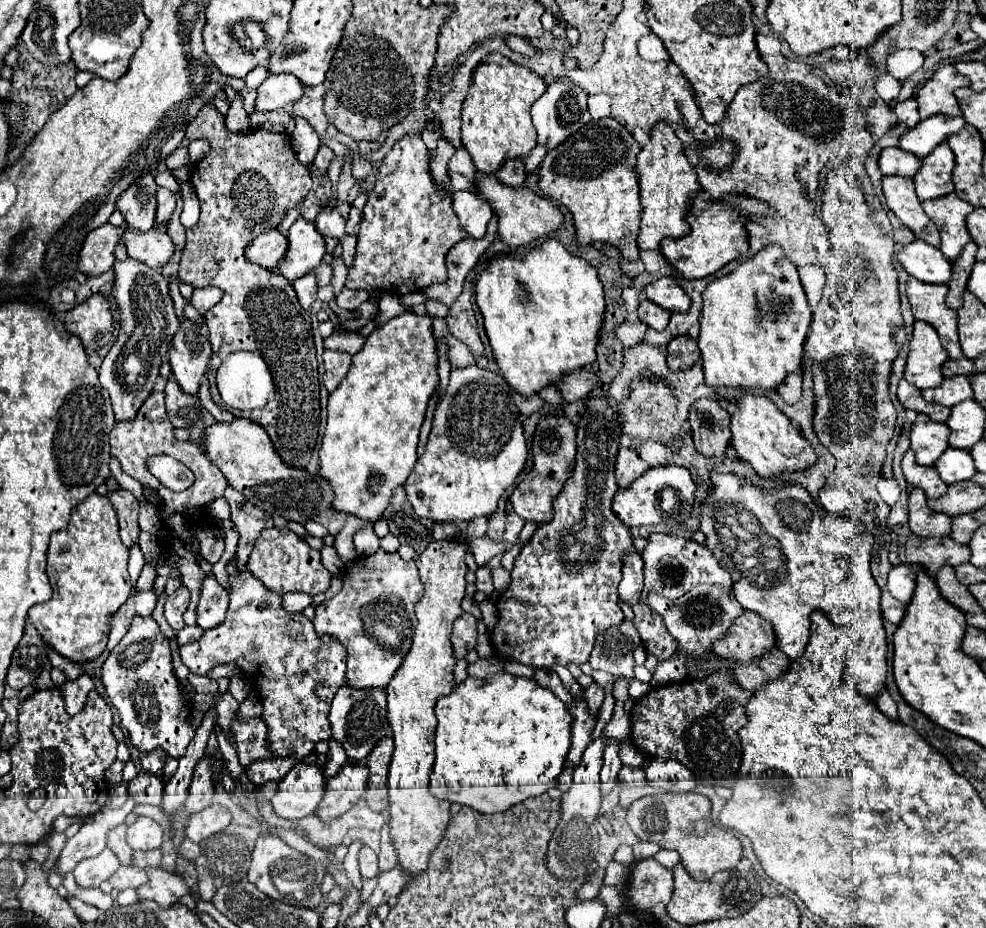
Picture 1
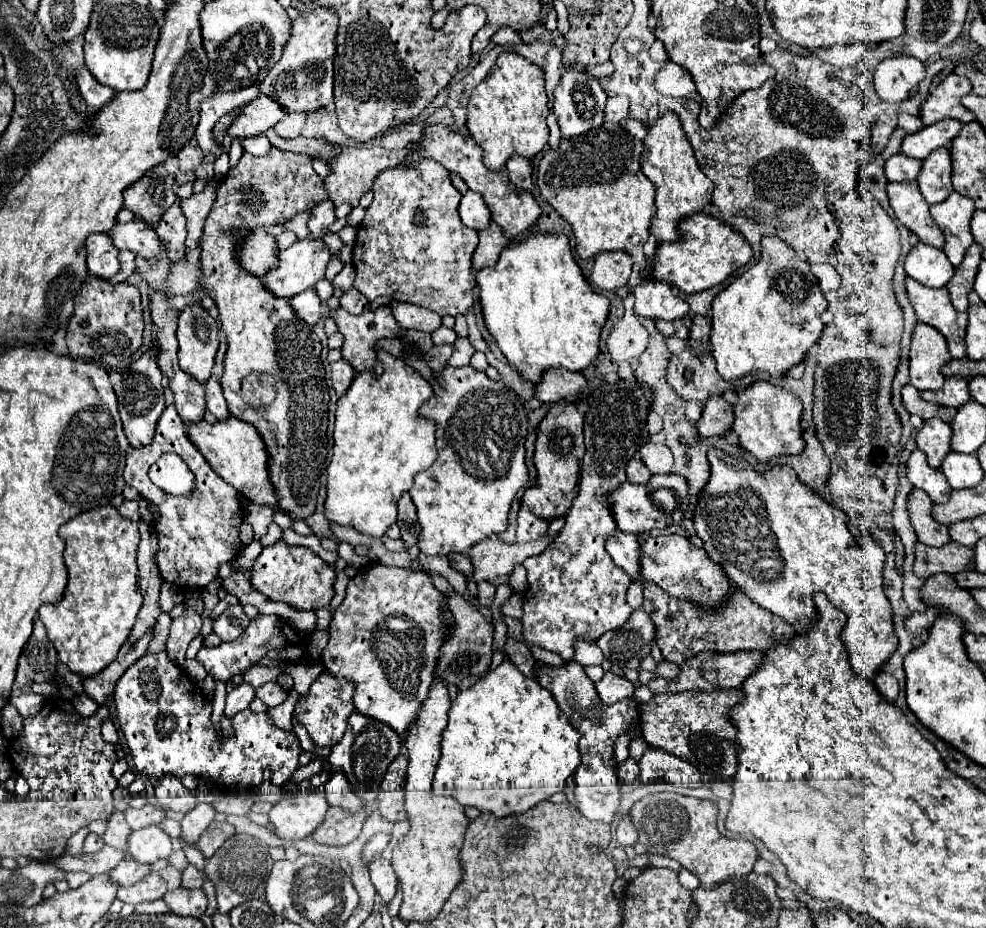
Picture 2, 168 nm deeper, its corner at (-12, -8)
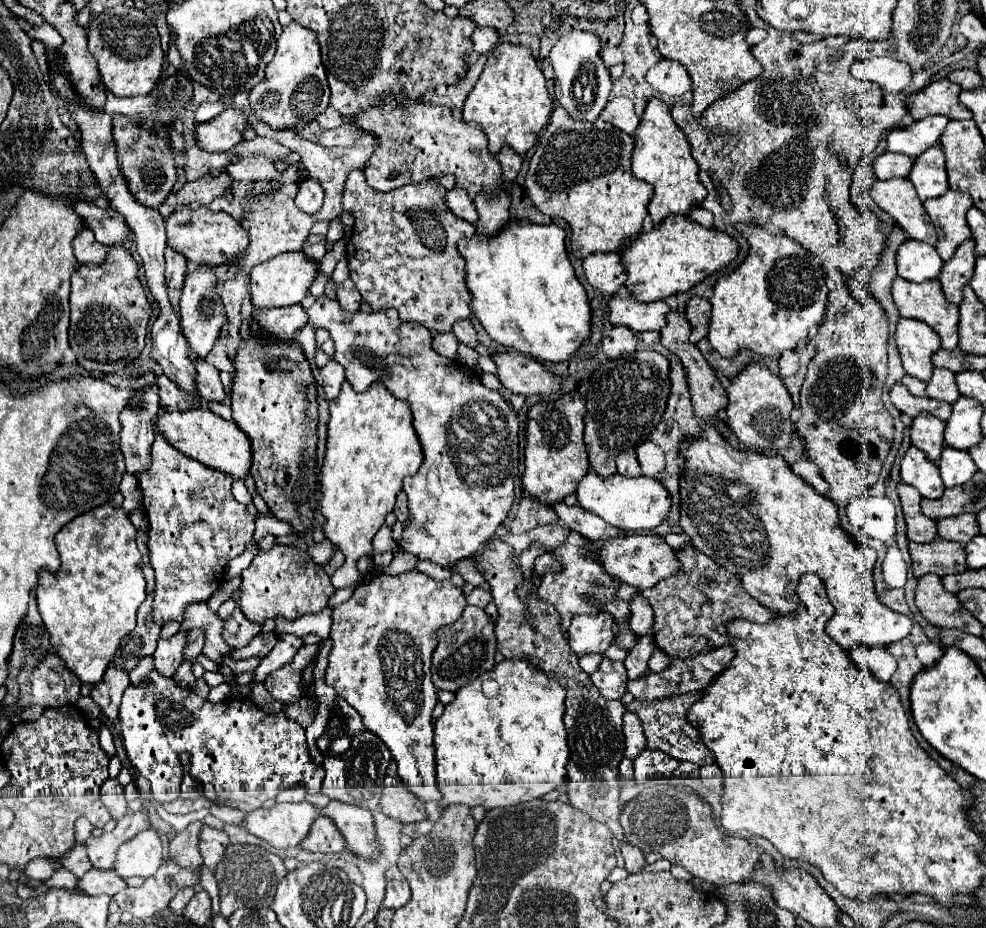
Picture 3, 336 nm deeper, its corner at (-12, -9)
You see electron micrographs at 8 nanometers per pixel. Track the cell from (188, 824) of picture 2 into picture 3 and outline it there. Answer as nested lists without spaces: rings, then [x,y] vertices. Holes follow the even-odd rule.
[[[192,822],[184,832],[178,832],[174,840],[170,840],[170,860],[182,868],[198,870],[202,866],[202,856],[198,852],[198,836],[202,830],[202,822]]]

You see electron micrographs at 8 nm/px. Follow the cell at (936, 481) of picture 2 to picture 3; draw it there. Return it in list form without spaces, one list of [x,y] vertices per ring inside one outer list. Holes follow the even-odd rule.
[[[910,446],[900,464],[900,478],[904,484],[914,486],[924,498],[940,498],[944,494],[944,484],[940,480],[938,466],[932,464],[924,452]]]

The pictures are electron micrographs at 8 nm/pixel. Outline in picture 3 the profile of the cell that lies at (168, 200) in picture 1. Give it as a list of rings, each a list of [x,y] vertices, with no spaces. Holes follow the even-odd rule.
[[[166,248],[164,276],[166,276],[166,286],[168,288],[182,288],[184,278],[186,278],[186,258],[180,252]]]

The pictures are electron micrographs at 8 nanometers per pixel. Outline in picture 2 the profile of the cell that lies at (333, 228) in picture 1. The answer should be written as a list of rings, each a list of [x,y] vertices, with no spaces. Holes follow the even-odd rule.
[[[324,201],[324,203],[318,203],[316,207],[312,207],[310,221],[308,221],[308,229],[310,229],[312,237],[320,239],[324,233],[328,233],[330,225],[334,221],[336,221],[334,205],[332,205],[332,201]]]

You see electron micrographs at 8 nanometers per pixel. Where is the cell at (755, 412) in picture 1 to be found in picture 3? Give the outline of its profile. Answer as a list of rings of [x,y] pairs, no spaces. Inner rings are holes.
[[[752,362],[736,380],[730,380],[728,388],[728,426],[734,430],[736,438],[746,446],[756,452],[766,452],[770,450],[784,450],[790,444],[792,436],[792,422],[790,422],[790,410],[792,410],[792,398],[782,384],[782,380],[770,372],[764,364]]]

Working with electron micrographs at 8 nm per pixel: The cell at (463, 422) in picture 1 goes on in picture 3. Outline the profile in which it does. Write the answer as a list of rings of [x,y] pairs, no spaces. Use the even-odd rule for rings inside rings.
[[[324,294],[316,298],[316,302],[306,310],[308,314],[308,324],[312,324],[314,328],[324,328],[330,332],[334,344],[336,344],[336,354],[334,354],[334,360],[346,368],[344,374],[346,374],[346,380],[348,384],[356,390],[356,392],[364,392],[372,382],[382,382],[398,400],[404,400],[410,404],[410,410],[412,410],[412,424],[414,424],[414,430],[416,430],[416,436],[420,440],[420,446],[422,446],[422,452],[424,452],[424,462],[420,466],[420,470],[406,478],[404,480],[404,490],[408,494],[408,512],[410,512],[410,518],[408,518],[408,524],[404,524],[404,530],[402,530],[402,540],[400,540],[400,548],[418,556],[418,560],[430,560],[434,564],[440,564],[440,566],[452,566],[456,564],[458,560],[464,560],[464,558],[472,558],[496,532],[496,528],[504,522],[512,502],[514,502],[514,478],[518,474],[518,416],[512,412],[512,406],[494,390],[488,390],[480,378],[468,370],[466,366],[462,364],[456,364],[454,360],[450,358],[444,358],[440,354],[436,354],[432,350],[432,344],[430,344],[430,332],[428,328],[416,324],[416,322],[402,322],[398,318],[398,312],[392,310],[392,308],[382,308],[378,312],[344,312],[338,304],[338,300],[330,300],[326,298]]]

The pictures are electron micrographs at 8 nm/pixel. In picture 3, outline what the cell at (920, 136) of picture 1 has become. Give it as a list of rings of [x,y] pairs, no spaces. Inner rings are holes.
[[[928,116],[924,120],[916,120],[906,128],[894,128],[888,136],[888,150],[908,154],[910,158],[920,156],[930,146],[936,146],[944,128],[948,124],[946,116]]]

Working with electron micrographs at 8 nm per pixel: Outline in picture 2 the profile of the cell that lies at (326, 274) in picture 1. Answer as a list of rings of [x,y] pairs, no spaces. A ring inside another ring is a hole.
[[[328,279],[318,281],[318,283],[314,285],[314,289],[316,289],[318,297],[320,297],[320,299],[324,299],[324,303],[326,303],[326,301],[332,297],[332,293],[334,293],[334,287],[332,287],[332,283],[330,283]]]

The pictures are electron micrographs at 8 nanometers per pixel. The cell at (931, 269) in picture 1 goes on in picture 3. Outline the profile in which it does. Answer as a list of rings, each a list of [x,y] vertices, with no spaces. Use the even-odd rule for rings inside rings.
[[[908,240],[898,248],[896,268],[898,276],[910,282],[926,282],[938,278],[942,270],[942,258],[936,248],[920,240]]]

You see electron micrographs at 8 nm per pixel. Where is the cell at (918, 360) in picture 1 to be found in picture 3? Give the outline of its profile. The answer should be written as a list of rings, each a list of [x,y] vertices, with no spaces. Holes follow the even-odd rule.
[[[900,318],[896,324],[896,346],[906,374],[920,380],[932,376],[932,354],[940,348],[940,338],[928,324],[912,318]]]

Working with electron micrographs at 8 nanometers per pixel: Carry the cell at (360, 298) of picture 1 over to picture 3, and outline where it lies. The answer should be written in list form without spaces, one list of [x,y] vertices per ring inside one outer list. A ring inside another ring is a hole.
[[[346,278],[342,284],[338,284],[336,296],[338,296],[340,306],[346,312],[358,312],[360,310],[360,292],[356,292],[356,286],[352,284],[350,278]]]

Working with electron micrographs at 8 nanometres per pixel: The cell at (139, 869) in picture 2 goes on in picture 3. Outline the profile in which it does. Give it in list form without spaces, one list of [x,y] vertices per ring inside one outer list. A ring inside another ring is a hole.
[[[90,870],[78,880],[74,890],[88,894],[88,896],[98,896],[98,894],[114,896],[124,886],[126,886],[124,880],[114,870]]]

